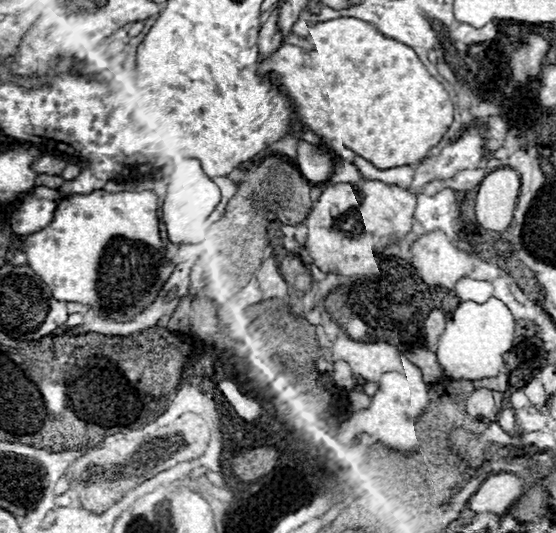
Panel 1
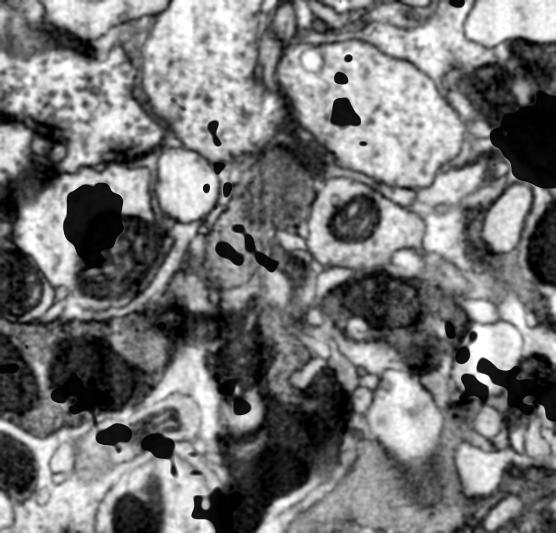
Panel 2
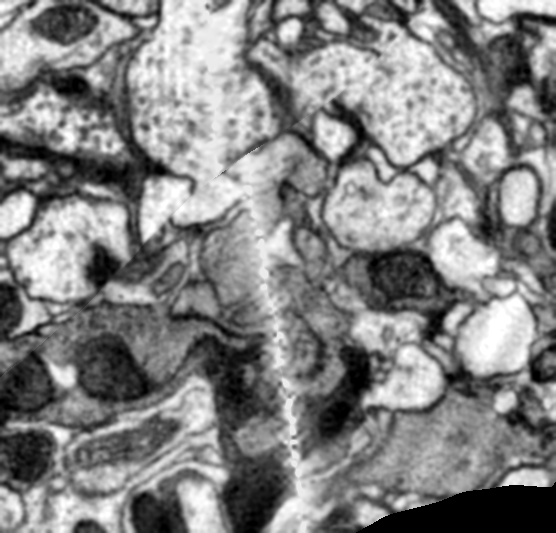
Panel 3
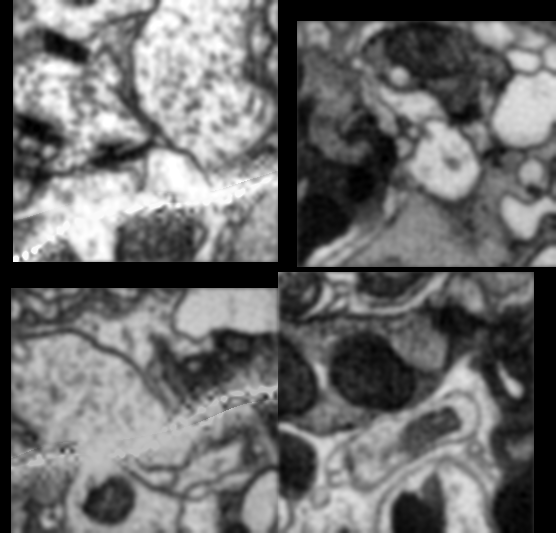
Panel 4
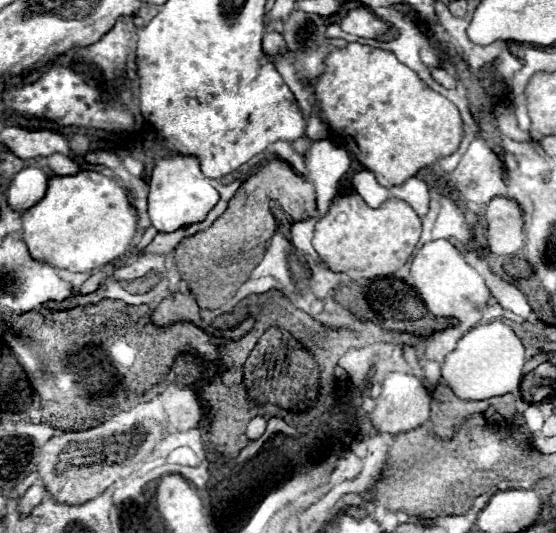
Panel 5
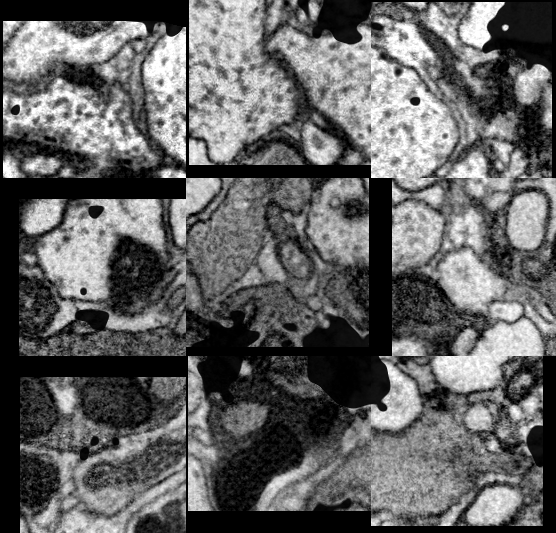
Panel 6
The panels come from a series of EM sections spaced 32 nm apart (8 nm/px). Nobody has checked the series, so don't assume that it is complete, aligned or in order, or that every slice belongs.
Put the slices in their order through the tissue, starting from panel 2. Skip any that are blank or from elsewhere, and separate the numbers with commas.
2, 4, 1, 6, 3, 5

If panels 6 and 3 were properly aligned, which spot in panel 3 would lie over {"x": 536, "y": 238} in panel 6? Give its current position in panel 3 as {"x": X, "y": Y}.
{"x": 528, "y": 213}

